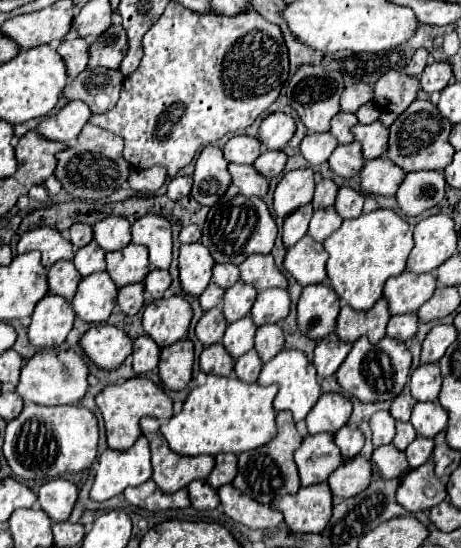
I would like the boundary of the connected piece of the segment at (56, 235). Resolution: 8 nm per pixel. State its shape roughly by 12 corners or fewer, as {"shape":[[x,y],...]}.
{"shape":[[55,227],[23,233],[17,253],[41,251],[43,267],[73,259],[73,245]]}

